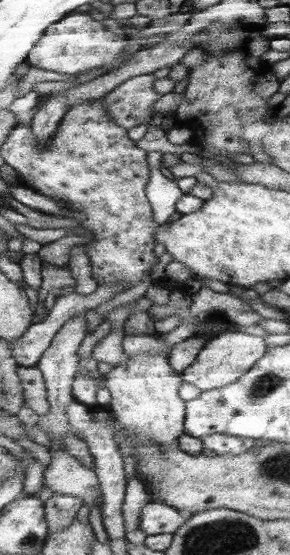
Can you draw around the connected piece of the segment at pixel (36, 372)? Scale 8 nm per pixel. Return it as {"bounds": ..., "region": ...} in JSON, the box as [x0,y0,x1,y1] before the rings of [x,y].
{"bounds":[19,365,52,415],"region":[[[19,365],[19,373],[22,377],[25,398],[38,415],[47,415],[52,408],[49,399],[49,386],[46,375],[40,367],[25,367]]]}

